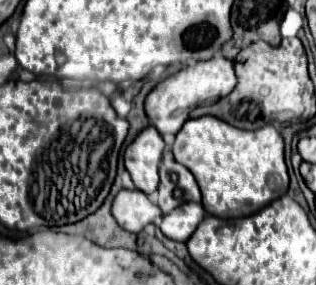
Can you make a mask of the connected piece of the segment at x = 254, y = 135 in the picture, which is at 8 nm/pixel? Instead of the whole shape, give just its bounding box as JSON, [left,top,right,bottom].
[171,116,289,218]

